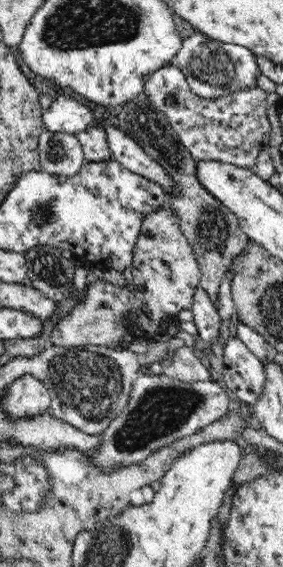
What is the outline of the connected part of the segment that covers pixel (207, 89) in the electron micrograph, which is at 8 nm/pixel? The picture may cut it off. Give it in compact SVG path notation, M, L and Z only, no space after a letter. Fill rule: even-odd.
M195 31L194 35L183 39L181 50L170 62L181 69L191 90L201 98L221 98L225 94L237 90L249 90L257 87L259 65L255 61L254 52L245 46L227 44L213 40L203 33Z

